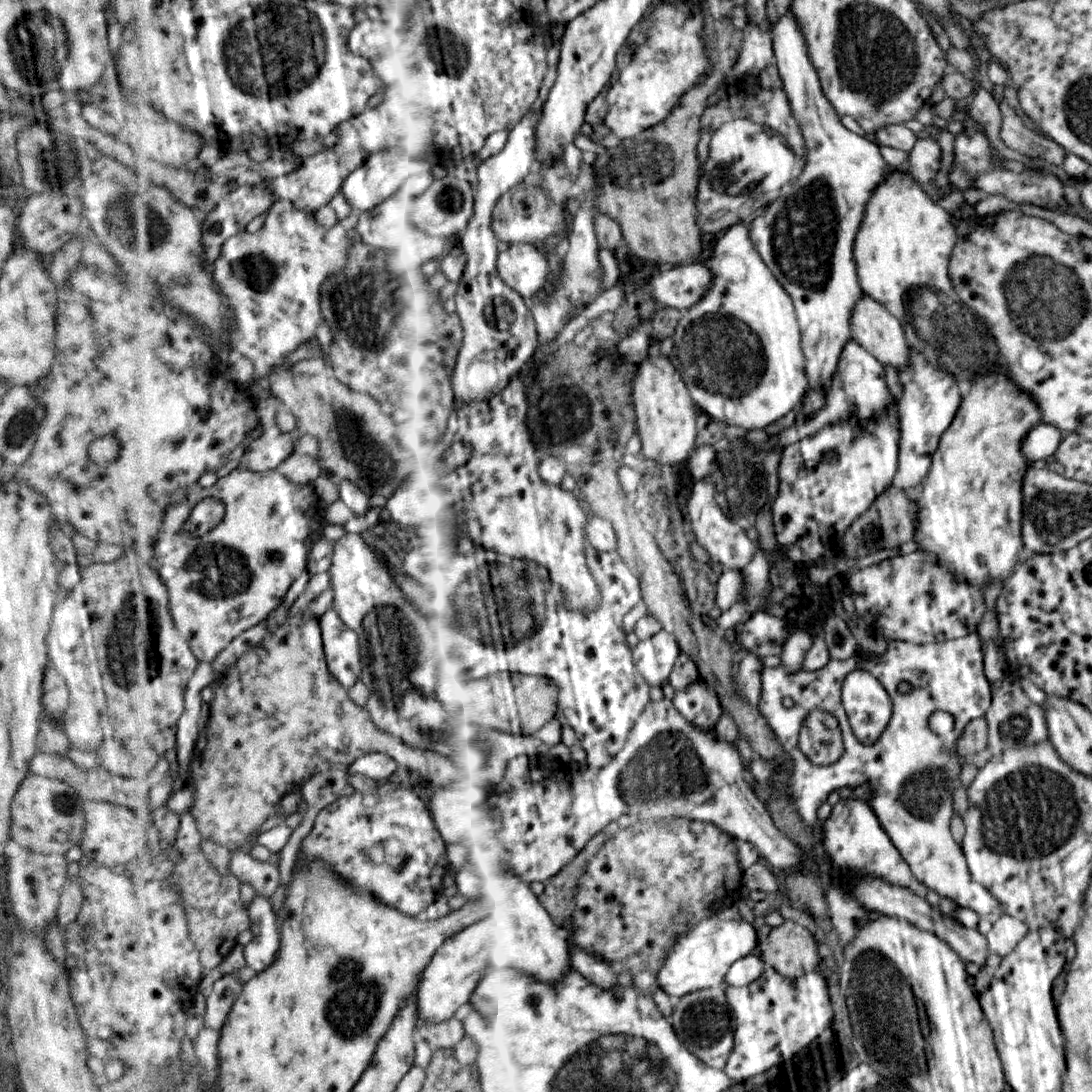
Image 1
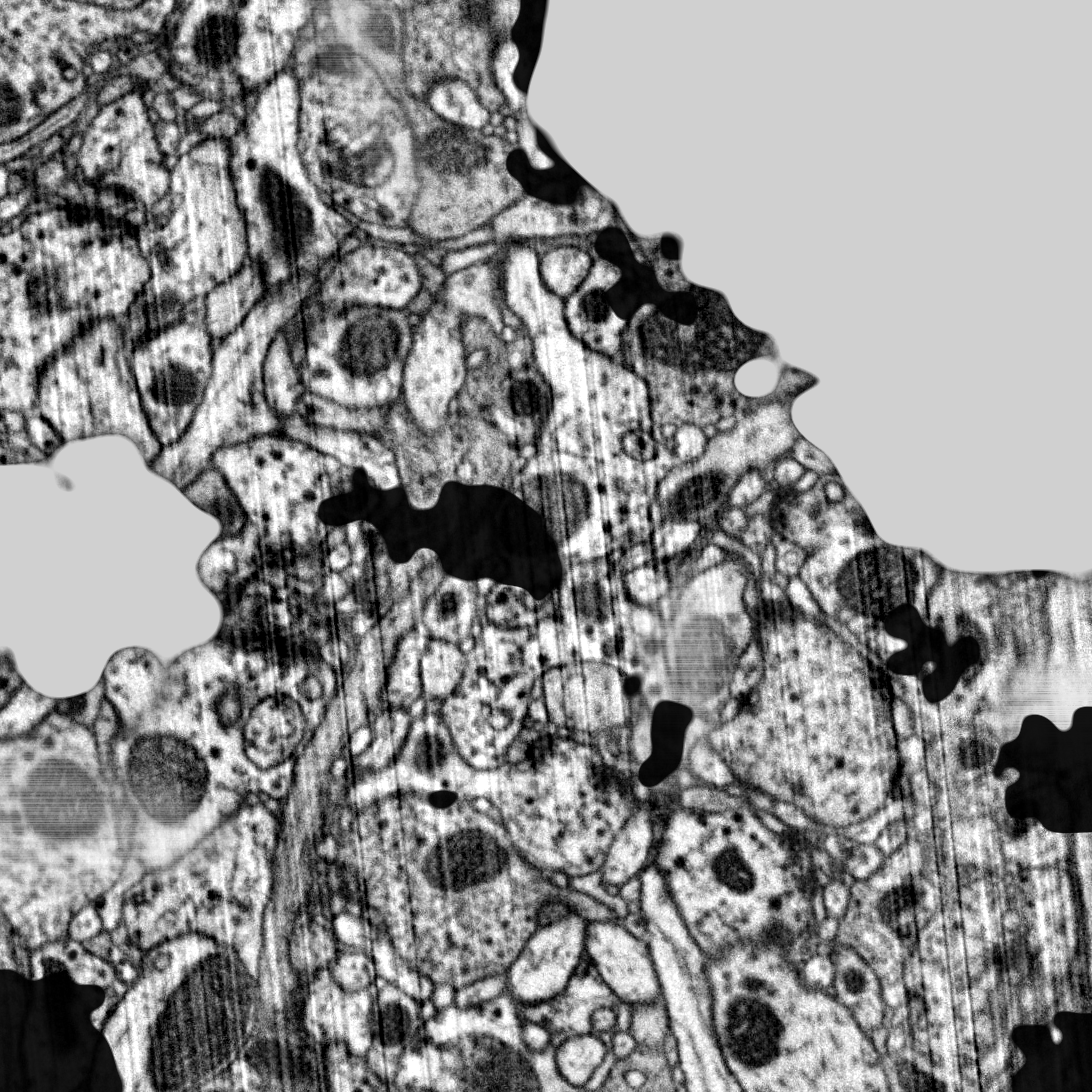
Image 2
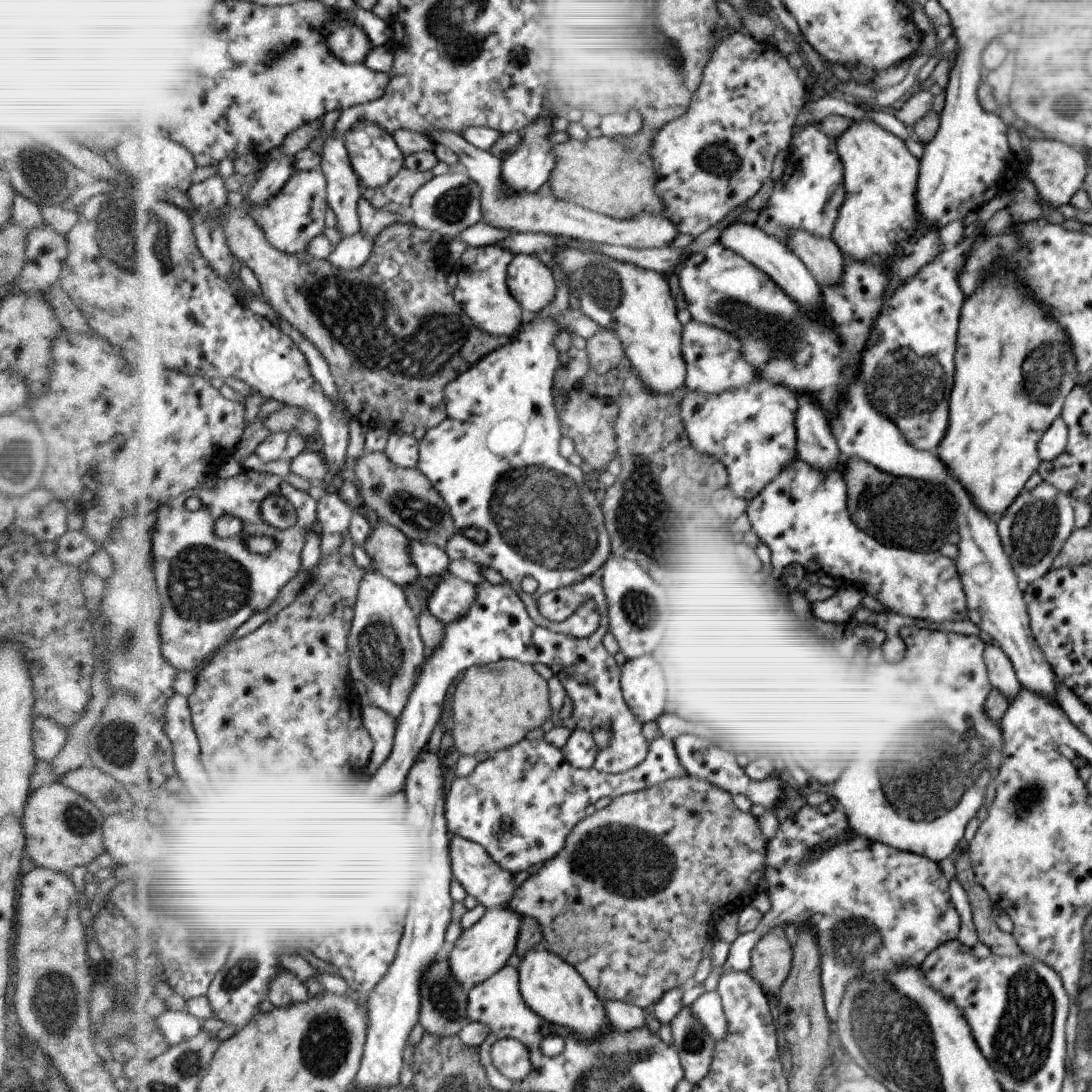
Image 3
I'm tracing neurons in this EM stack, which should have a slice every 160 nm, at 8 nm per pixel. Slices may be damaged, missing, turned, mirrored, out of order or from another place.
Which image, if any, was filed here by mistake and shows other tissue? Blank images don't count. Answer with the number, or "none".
none

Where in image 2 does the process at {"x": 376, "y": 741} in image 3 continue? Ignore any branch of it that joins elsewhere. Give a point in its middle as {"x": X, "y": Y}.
{"x": 706, "y": 764}

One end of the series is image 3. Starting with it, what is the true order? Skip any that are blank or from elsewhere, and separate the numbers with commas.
3, 2, 1

